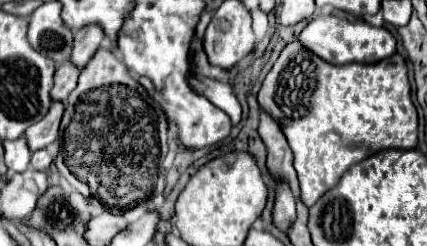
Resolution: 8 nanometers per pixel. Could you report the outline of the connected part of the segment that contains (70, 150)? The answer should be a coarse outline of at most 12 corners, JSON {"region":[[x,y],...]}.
{"region":[[110,49],[80,71],[56,167],[132,209],[164,187],[168,121]]}

